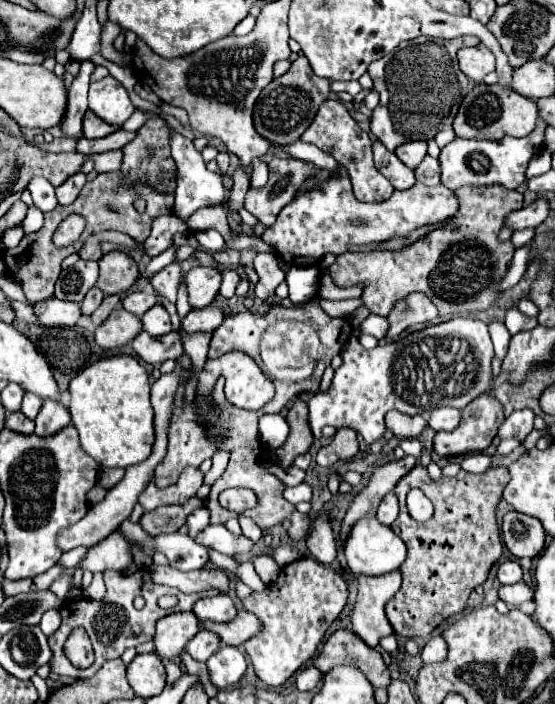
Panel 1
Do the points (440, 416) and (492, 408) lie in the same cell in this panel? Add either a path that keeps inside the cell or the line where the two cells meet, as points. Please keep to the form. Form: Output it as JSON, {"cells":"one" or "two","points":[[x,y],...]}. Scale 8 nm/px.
{"cells":"two","points":[[437,433],[455,430],[460,425],[461,422],[461,411]]}

